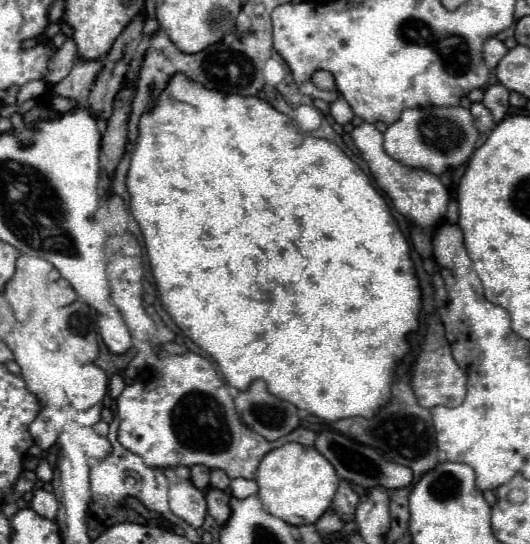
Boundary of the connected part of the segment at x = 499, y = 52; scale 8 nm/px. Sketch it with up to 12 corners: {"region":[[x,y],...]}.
{"region":[[496,38],[482,50],[486,68],[496,68],[508,48]]}

